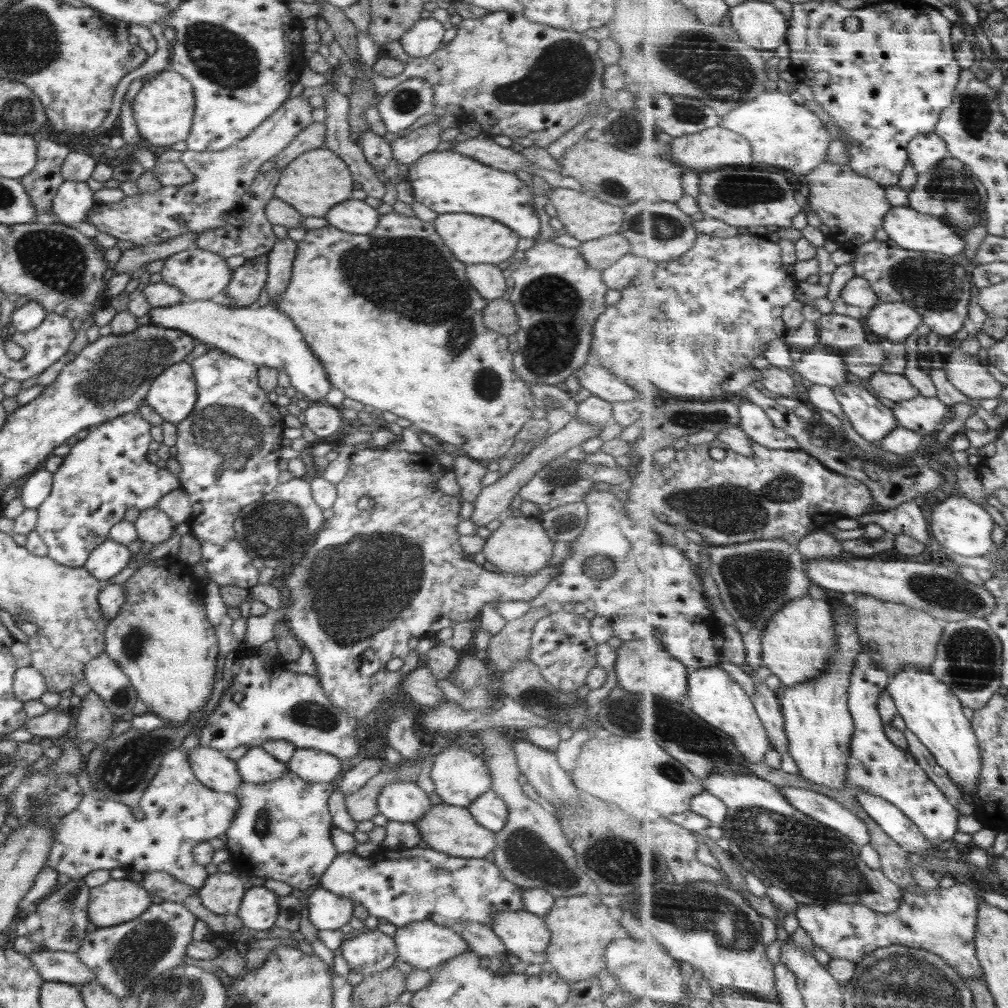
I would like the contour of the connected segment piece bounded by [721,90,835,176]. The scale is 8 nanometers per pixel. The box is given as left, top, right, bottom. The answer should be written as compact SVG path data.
M774 90L760 100L741 104L731 115L722 117L721 126L748 136L756 148L755 164L780 166L795 174L810 174L818 166L828 162L832 144L835 141L826 130L825 123L808 110L805 104L798 104L790 94Z

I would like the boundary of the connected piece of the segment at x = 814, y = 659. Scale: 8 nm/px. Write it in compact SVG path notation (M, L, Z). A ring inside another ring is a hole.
M802 597L796 599L780 611L764 633L763 664L771 668L785 688L804 684L822 676L833 664L833 654L837 650L835 612L829 598Z

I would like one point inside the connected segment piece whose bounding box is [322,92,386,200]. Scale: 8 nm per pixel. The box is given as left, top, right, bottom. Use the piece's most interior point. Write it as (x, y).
(337, 139)

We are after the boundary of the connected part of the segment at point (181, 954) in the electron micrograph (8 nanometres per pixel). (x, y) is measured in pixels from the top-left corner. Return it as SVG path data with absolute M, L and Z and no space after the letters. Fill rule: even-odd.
M170 901L150 903L150 906L134 920L106 928L98 927L93 932L87 932L75 955L93 972L95 979L120 1001L123 1002L128 996L139 998L155 976L160 976L183 963L187 955L187 946L193 941L192 930L196 920L196 915L183 904Z

